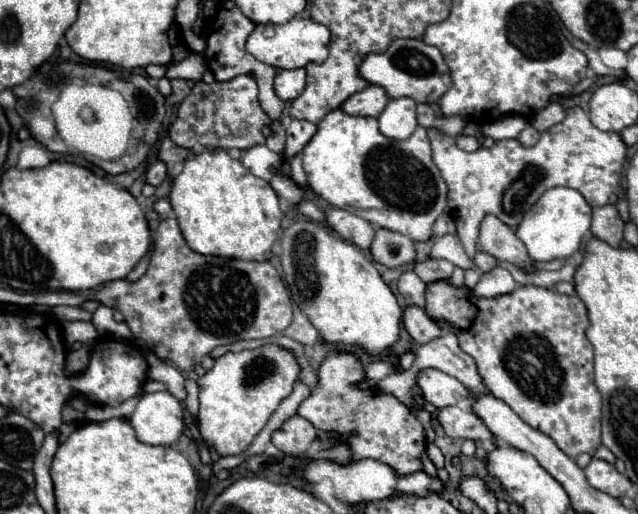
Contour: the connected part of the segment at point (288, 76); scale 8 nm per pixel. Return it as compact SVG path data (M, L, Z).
M301 67L285 69L285 71L279 71L275 77L275 93L279 99L291 101L301 95L301 91L305 89L305 83L307 83L305 69L301 69Z

